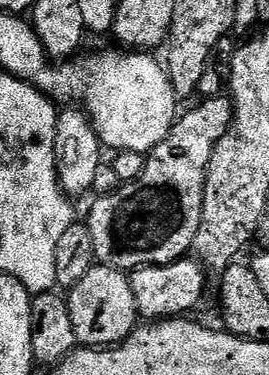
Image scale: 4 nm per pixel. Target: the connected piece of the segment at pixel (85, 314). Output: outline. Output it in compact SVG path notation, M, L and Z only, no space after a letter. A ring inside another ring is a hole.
M93 264L88 273L69 289L66 299L76 342L88 349L106 349L122 345L124 339L141 321L139 312L135 309L131 278L121 269Z

